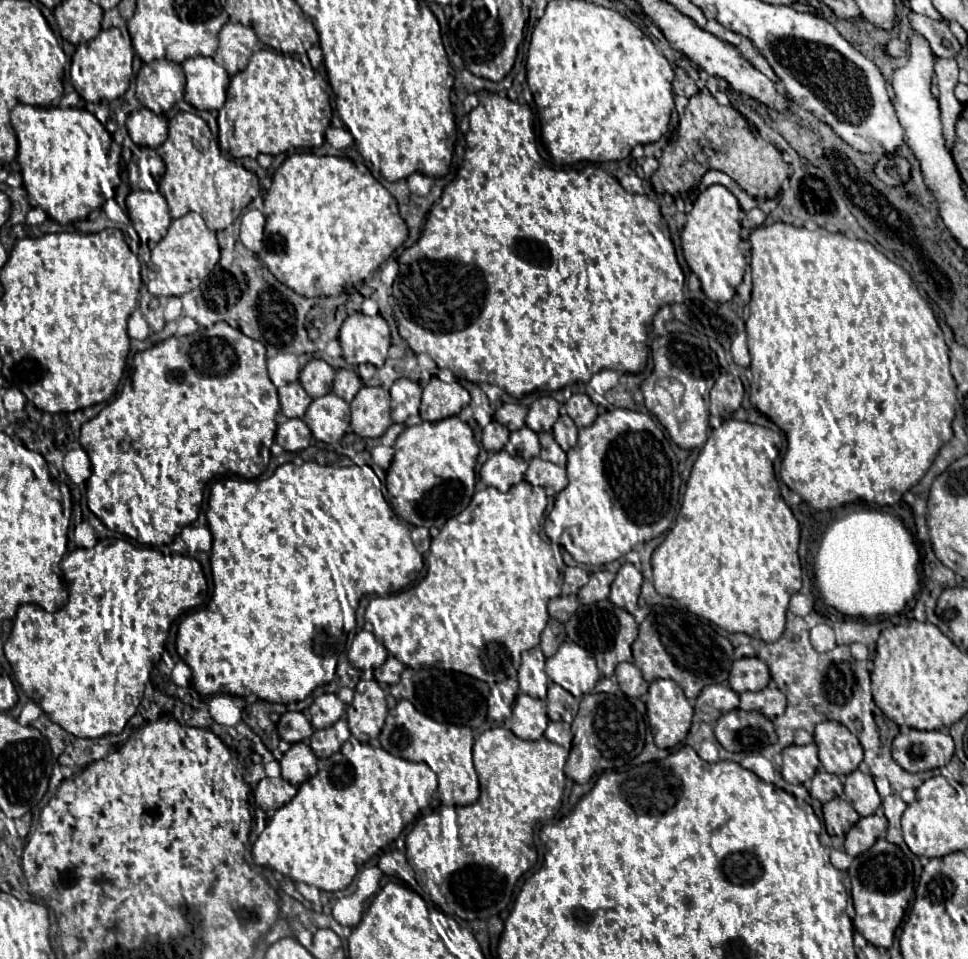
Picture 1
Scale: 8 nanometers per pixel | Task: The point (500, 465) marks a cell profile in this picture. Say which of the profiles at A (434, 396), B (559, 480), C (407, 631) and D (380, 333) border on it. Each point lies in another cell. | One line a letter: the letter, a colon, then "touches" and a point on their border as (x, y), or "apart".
A: apart
B: touches (526, 470)
C: touches (499, 489)
D: apart

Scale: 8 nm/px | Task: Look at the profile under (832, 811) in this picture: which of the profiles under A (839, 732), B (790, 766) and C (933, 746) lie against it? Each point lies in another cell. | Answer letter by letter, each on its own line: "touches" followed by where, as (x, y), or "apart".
A: apart
B: apart
C: apart

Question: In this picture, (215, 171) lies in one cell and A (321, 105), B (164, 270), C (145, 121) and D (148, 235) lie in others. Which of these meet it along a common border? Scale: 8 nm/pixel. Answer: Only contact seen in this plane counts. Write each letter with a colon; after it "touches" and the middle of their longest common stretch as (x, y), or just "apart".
A: touches (224, 154)
B: touches (200, 215)
C: touches (167, 135)
D: touches (166, 203)

